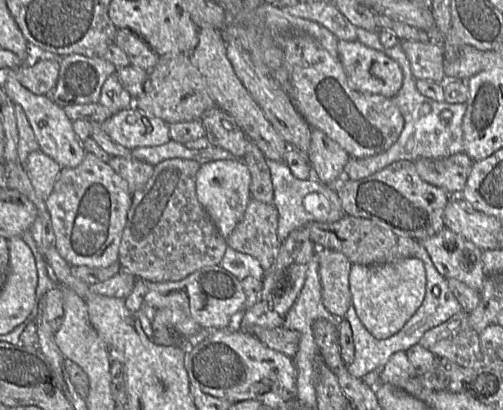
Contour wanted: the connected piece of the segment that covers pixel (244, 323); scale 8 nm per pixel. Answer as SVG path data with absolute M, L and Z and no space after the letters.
M306 227L293 230L280 243L275 261L261 280L261 290L255 304L243 310L242 314L234 315L228 328L237 328L243 332L253 334L254 328L270 329L283 326L287 312L295 303L304 286L308 264L316 250L317 248Z

